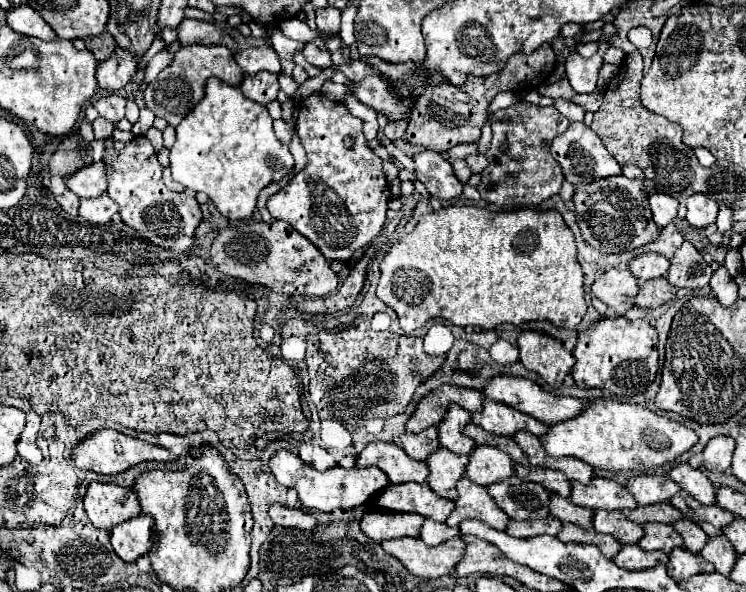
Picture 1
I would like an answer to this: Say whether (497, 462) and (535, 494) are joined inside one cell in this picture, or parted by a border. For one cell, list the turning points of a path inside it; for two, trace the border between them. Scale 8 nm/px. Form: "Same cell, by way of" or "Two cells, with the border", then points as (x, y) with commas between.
Two cells, with the border (487, 487), (489, 485), (500, 483), (501, 481), (507, 480), (509, 477), (512, 477), (515, 474)

